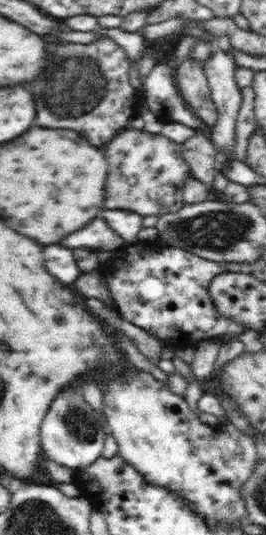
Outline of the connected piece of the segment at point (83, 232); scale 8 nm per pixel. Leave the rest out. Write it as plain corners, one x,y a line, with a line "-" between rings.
95,218
91,220
91,224
87,224
87,228
81,228
79,232
73,232
71,236
67,236
63,240
63,246
67,248
89,246
89,248
111,251
123,246
123,242
127,241
119,238
117,233
103,222
103,218

